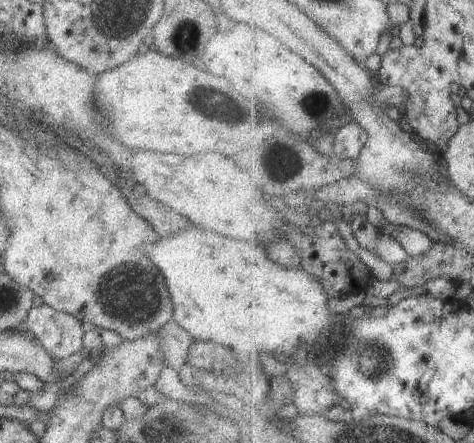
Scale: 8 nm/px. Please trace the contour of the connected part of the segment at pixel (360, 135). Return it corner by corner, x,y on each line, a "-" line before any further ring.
350,121
336,131
334,153
346,160
358,158
369,139
369,131
361,123

